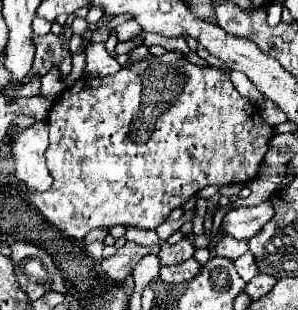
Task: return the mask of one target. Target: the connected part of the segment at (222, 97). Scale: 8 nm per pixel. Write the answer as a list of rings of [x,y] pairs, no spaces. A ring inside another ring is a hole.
[[[167,51],[161,57],[149,55],[141,61],[129,63],[119,73],[109,75],[109,77],[85,77],[85,79],[77,81],[75,85],[67,87],[57,97],[57,101],[47,117],[47,123],[49,123],[49,141],[51,143],[49,143],[49,149],[45,155],[47,155],[49,173],[53,177],[53,185],[43,193],[29,191],[29,201],[49,223],[53,223],[57,229],[65,231],[69,237],[73,237],[77,241],[81,241],[91,229],[97,229],[97,227],[101,227],[105,231],[109,231],[115,225],[137,227],[137,229],[155,229],[169,217],[169,213],[173,209],[183,207],[203,187],[247,183],[247,181],[255,179],[259,173],[259,167],[263,163],[263,157],[267,153],[267,143],[275,135],[273,127],[263,121],[257,107],[239,95],[239,91],[229,81],[227,73],[223,73],[221,69],[215,69],[215,67],[197,67],[191,61],[187,61],[187,57],[181,51]]]

